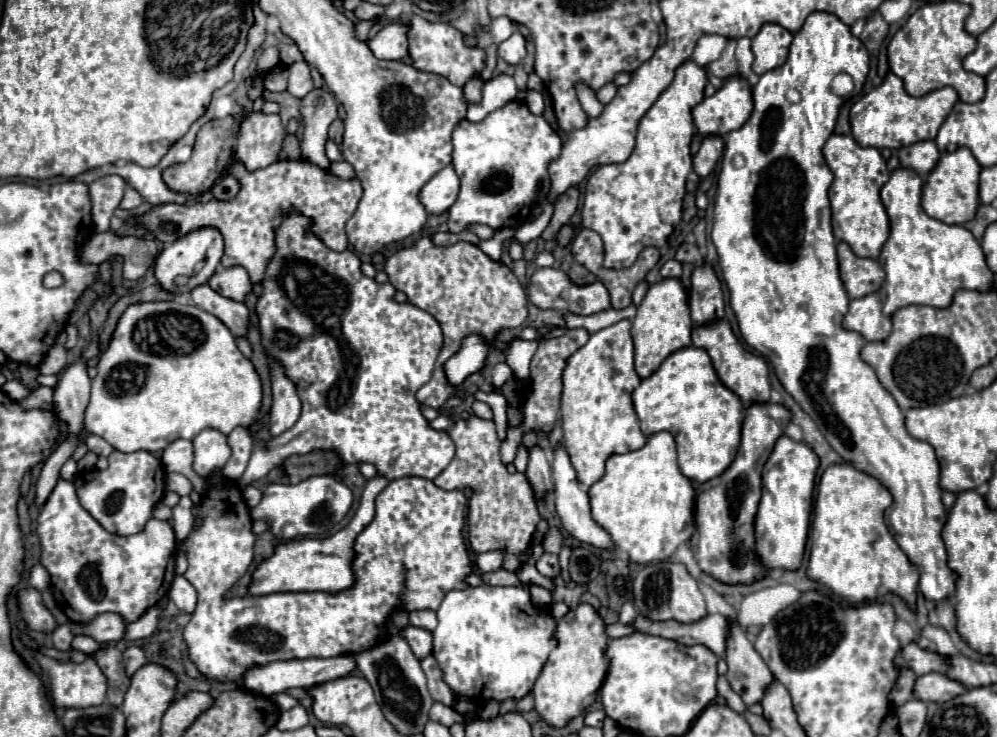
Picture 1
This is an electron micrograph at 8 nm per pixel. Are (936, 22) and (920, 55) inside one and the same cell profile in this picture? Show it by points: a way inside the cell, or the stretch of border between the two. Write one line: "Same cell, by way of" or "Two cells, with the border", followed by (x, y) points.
Same cell, by way of (934, 33)

